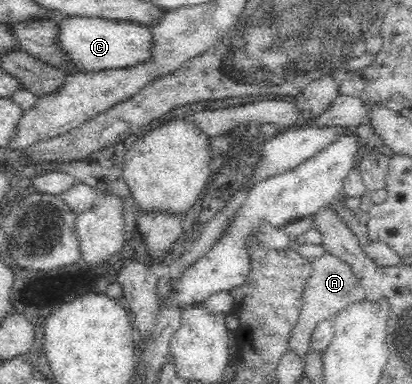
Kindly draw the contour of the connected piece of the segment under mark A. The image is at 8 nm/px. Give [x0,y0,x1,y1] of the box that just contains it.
[288,252,366,365]

